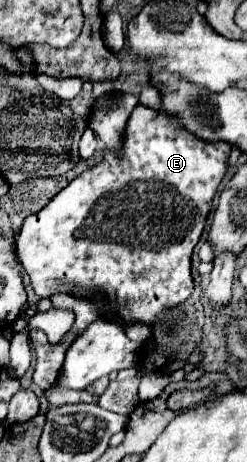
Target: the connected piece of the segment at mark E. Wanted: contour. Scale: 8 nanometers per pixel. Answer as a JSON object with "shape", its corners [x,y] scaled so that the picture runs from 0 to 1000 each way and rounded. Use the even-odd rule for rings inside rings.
{"shape":[[[555,227],[514,262],[514,275],[498,284],[498,301],[490,301],[490,323],[482,327],[425,327],[425,340],[409,353],[393,353],[385,361],[352,366],[344,374],[328,374],[320,383],[304,383],[255,413],[239,413],[215,435],[198,435],[198,444],[182,452],[166,452],[158,461],[142,461],[134,470],[109,470],[69,517],[69,556],[85,565],[85,574],[101,578],[134,630],[150,643],[198,643],[223,634],[279,634],[304,643],[352,643],[360,634],[409,634],[425,665],[417,665],[417,690],[441,690],[474,703],[530,708],[538,699],[571,699],[571,703],[636,703],[644,695],[668,690],[668,682],[709,669],[725,656],[741,656],[749,647],[765,647],[765,639],[781,634],[781,600],[773,600],[773,552],[789,530],[814,517],[814,504],[830,496],[830,478],[838,465],[854,457],[854,439],[862,426],[879,418],[879,405],[895,396],[895,387],[919,374],[919,357],[927,357],[927,335],[935,335],[935,314],[919,305],[830,305],[806,301],[798,292],[765,288],[757,279],[741,279],[717,258],[700,249],[676,249],[660,240],[628,240],[611,232],[587,227]]]}

